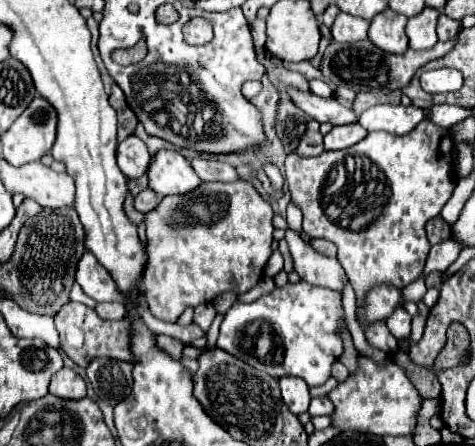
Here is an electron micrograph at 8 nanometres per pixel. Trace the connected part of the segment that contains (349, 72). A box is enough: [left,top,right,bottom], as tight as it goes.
[321,40,455,94]

